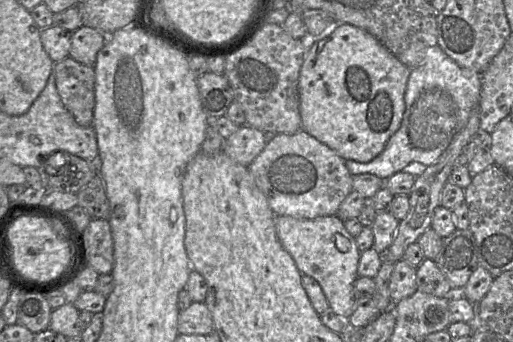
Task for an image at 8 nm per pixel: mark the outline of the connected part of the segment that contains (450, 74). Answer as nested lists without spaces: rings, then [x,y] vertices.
[[[437,44],[428,48],[421,64],[410,70],[400,127],[390,137],[384,150],[370,162],[346,160],[348,171],[352,175],[370,173],[386,180],[411,162],[425,166],[433,164],[465,127],[471,111],[478,107],[481,74],[460,67]]]

